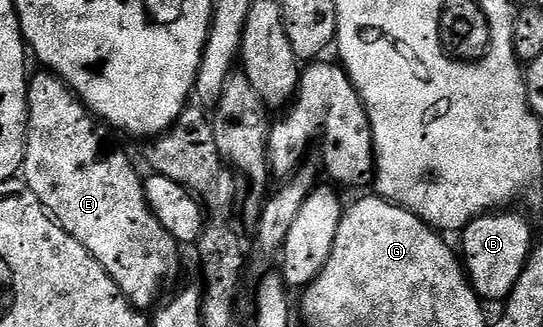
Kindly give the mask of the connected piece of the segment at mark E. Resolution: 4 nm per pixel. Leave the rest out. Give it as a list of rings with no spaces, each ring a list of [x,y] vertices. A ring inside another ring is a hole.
[[[51,71],[37,72],[28,81],[24,184],[57,225],[106,269],[133,307],[148,309],[172,271],[178,244],[150,209],[144,196],[144,179],[132,168],[131,161],[104,155],[92,112]]]

